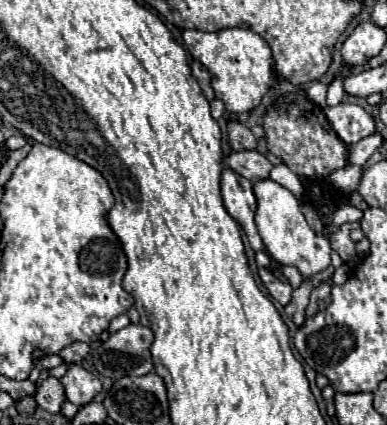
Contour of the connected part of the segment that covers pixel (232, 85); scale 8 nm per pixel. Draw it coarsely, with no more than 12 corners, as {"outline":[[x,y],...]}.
{"outline":[[250,29],[184,31],[226,111],[276,85],[268,43]]}

